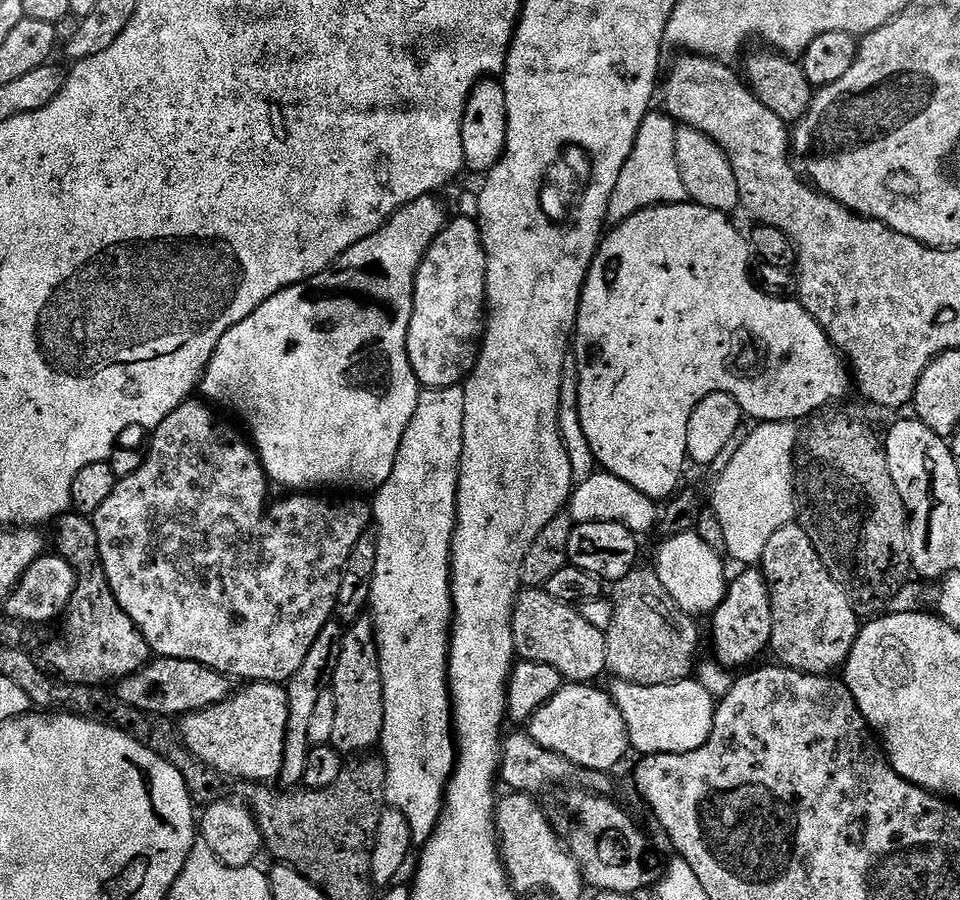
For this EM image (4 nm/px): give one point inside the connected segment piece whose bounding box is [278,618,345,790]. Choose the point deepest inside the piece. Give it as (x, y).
(308, 683)

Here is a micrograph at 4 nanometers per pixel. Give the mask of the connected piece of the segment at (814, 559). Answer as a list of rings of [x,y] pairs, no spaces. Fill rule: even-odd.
[[[793,522],[782,526],[778,530],[774,530],[774,534],[770,534],[770,542],[766,542],[766,550],[762,554],[759,562],[766,582],[768,583],[768,592],[772,595],[772,642],[770,645],[771,655],[776,655],[781,665],[785,668],[793,668],[796,672],[804,672],[808,676],[827,676],[843,669],[844,664],[848,660],[850,650],[856,641],[856,635],[860,633],[862,627],[861,617],[852,609],[852,604],[848,601],[848,595],[842,590],[842,586],[838,586],[838,582],[834,582],[832,575],[826,570],[826,566],[822,562],[822,558],[818,554],[818,550],[814,550],[814,542],[810,542],[810,538],[806,534],[806,530],[802,530],[799,524]]]

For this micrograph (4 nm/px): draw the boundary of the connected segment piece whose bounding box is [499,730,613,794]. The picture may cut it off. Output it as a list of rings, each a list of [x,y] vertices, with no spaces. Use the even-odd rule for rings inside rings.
[[[512,730],[503,737],[500,749],[500,775],[505,789],[513,792],[527,792],[529,794],[540,794],[545,790],[555,789],[557,786],[575,786],[585,788],[587,792],[597,794],[611,793],[612,776],[607,772],[590,770],[562,758],[562,754],[546,750],[534,742],[534,738],[524,730]]]

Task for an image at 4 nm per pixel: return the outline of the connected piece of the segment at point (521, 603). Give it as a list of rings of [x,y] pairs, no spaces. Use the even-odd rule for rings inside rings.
[[[524,588],[512,608],[512,633],[520,660],[554,666],[565,681],[592,684],[607,673],[607,638],[605,632],[582,618],[579,607],[550,598],[543,588]]]

